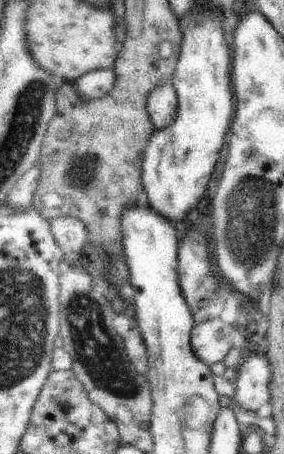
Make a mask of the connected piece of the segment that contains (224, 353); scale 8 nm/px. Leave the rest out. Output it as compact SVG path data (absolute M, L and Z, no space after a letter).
M222 318L207 320L194 327L193 345L198 358L213 367L233 362L242 345L241 334L239 328L234 328Z

